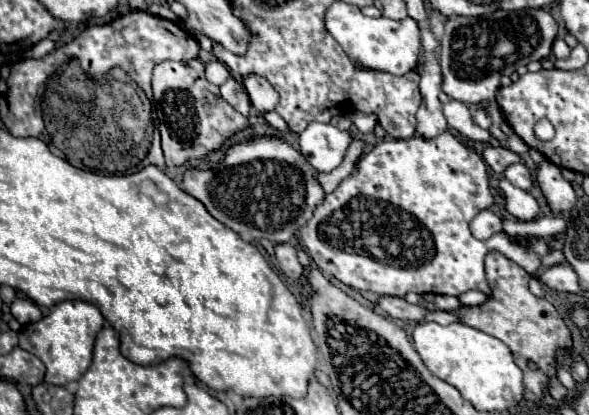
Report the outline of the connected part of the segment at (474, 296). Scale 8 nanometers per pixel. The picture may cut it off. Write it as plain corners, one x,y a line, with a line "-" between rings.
469,291
460,295
458,298
463,306
471,307
484,303
487,300
487,295
479,291

